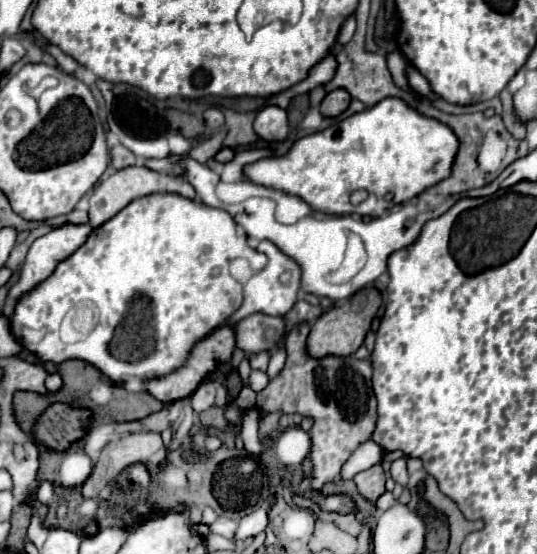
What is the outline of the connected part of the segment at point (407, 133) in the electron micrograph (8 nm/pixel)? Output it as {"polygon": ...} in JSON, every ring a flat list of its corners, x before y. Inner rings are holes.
{"polygon":[[387,97,385,101,379,101,375,107,365,109,361,113,353,113,351,117,319,131,313,135,305,135,293,143,293,147,281,155,281,157,263,157,255,163,245,165,243,173,245,177,263,187,271,187,277,191,285,191,289,195,301,197,313,211,321,211,327,215,371,215,379,217,397,203,403,203,407,199,413,199,423,189,443,181,453,167,455,155,459,149,459,139,455,133,439,123,437,119,423,117,415,109,411,109,405,101],[365,189,369,197,361,201,357,207,351,207,349,197,353,191]]}

